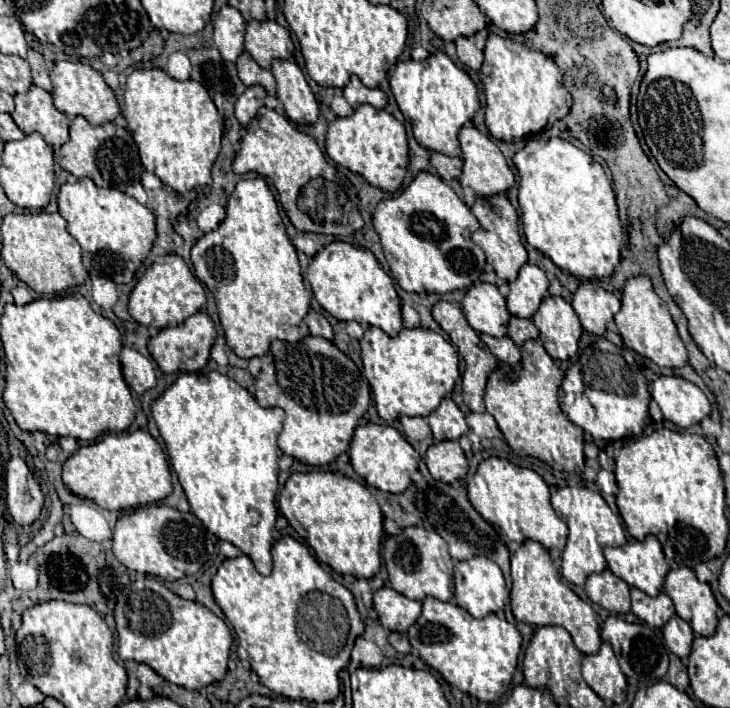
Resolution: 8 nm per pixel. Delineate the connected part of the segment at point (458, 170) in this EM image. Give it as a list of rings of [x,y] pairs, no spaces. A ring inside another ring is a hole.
[[[430,152],[430,164],[436,168],[442,180],[452,180],[462,174],[462,158],[450,158],[438,152]]]

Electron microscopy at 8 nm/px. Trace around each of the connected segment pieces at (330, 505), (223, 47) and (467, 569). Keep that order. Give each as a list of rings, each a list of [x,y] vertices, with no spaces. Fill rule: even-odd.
[[[314,470],[308,474],[292,474],[282,492],[280,492],[280,512],[286,516],[290,526],[308,542],[308,546],[314,550],[314,554],[328,564],[338,574],[352,574],[356,578],[374,578],[380,572],[382,559],[380,547],[384,535],[384,516],[376,498],[368,492],[366,486],[362,486],[356,480],[350,480],[346,476],[336,476],[334,472],[322,472]]]
[[[224,6],[212,20],[214,29],[214,42],[220,50],[220,56],[228,62],[236,62],[240,52],[244,50],[244,32],[246,32],[246,22],[242,14],[232,8]]]
[[[472,558],[472,560],[462,560],[454,562],[454,600],[458,606],[462,606],[466,612],[470,612],[474,618],[484,618],[492,612],[502,610],[509,602],[509,590],[500,568],[488,560],[488,558]]]

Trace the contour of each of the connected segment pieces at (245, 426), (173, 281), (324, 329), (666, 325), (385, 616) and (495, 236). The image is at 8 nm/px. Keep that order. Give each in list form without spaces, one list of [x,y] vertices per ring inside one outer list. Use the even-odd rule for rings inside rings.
[[[208,372],[208,374],[180,374],[178,380],[152,404],[152,416],[156,420],[156,426],[160,430],[160,436],[166,442],[166,450],[168,450],[168,458],[172,468],[178,474],[178,482],[184,488],[184,494],[190,502],[192,512],[196,514],[196,518],[220,540],[226,540],[230,544],[234,544],[236,548],[240,548],[256,566],[256,570],[262,576],[268,576],[272,572],[272,558],[270,558],[270,548],[272,548],[272,532],[274,532],[274,524],[276,524],[276,492],[278,492],[278,434],[282,430],[282,422],[284,422],[284,410],[282,408],[262,408],[258,406],[258,402],[250,396],[248,390],[244,390],[242,386],[238,386],[234,380],[230,380],[228,376],[220,374],[220,372]]]
[[[170,254],[170,256],[164,256],[162,260],[154,262],[144,272],[144,276],[138,280],[136,288],[130,294],[128,312],[136,322],[162,330],[162,328],[180,326],[192,314],[200,312],[200,308],[204,304],[206,304],[204,286],[198,282],[198,278],[190,272],[188,264],[180,256]]]
[[[310,310],[310,312],[306,314],[304,322],[306,322],[306,326],[308,326],[308,330],[310,330],[312,336],[322,336],[322,338],[326,338],[326,340],[334,340],[334,336],[332,336],[332,326],[328,324],[328,320],[326,320],[322,314]]]
[[[636,276],[626,280],[622,288],[622,308],[614,316],[614,320],[628,350],[638,352],[640,356],[664,368],[682,368],[688,362],[688,352],[676,332],[676,324],[672,322],[668,308],[664,308],[664,302],[656,296],[648,276]]]
[[[380,588],[374,592],[374,608],[384,628],[406,632],[418,620],[422,612],[422,602],[408,600],[392,588]]]
[[[496,194],[496,196],[488,196],[488,198],[476,198],[472,212],[480,222],[480,230],[476,230],[472,234],[472,240],[484,250],[486,260],[488,260],[488,264],[492,264],[498,278],[502,278],[506,282],[516,280],[520,268],[528,262],[528,254],[526,254],[526,248],[520,240],[518,214],[516,214],[514,206],[508,202],[506,194]]]

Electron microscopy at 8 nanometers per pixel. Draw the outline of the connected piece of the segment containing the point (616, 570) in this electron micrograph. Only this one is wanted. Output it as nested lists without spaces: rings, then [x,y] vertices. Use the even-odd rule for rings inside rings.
[[[656,536],[642,542],[630,542],[618,548],[604,548],[604,558],[614,576],[622,578],[628,586],[658,596],[668,574],[668,562]]]

